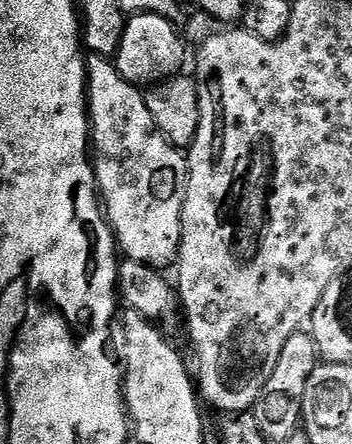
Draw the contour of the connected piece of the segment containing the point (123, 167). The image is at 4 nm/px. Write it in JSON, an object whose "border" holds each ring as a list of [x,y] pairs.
{"border":[[[88,55],[87,115],[91,121],[90,155],[93,157],[95,187],[107,217],[107,225],[115,235],[118,251],[126,259],[150,268],[167,270],[179,259],[183,237],[183,190],[187,182],[187,158],[157,130],[143,92],[121,76],[106,56]]]}

